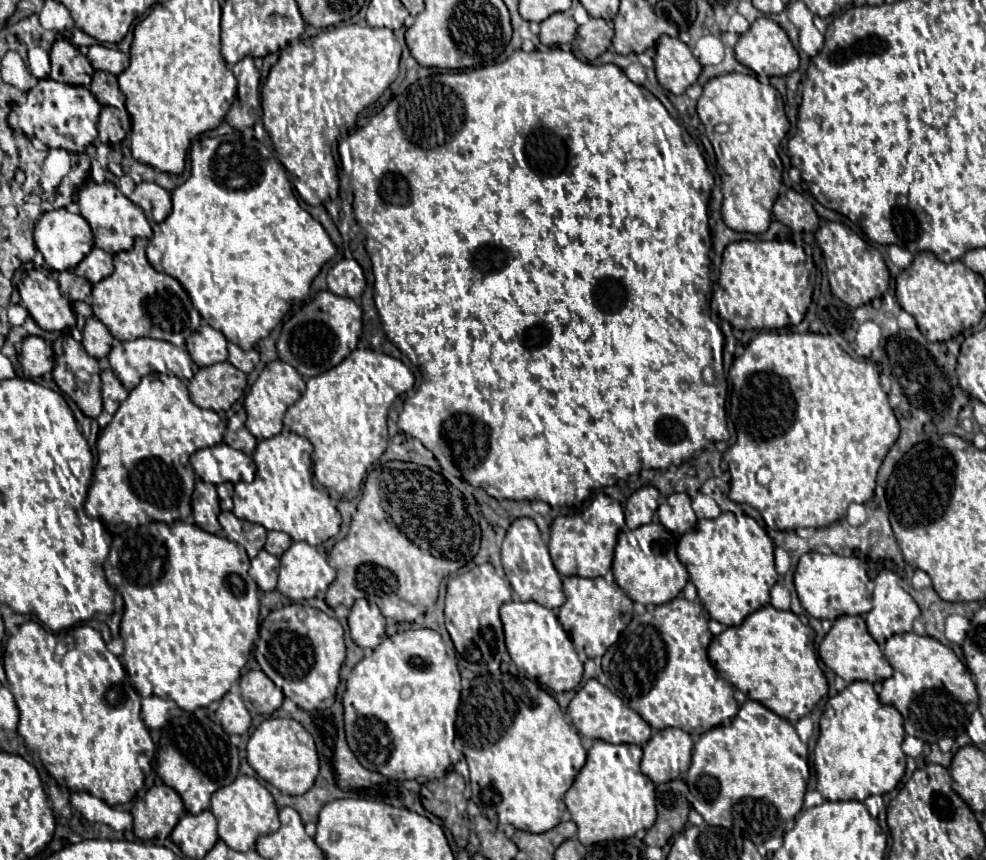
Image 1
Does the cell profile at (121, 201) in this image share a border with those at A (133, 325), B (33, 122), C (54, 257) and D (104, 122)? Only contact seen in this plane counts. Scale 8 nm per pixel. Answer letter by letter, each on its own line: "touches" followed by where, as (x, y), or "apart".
A: touches (133, 245)
B: apart
C: touches (89, 227)
D: apart

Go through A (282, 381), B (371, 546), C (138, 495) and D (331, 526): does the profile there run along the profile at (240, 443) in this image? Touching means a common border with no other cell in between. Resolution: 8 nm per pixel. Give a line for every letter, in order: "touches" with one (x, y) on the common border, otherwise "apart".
A: touches (245, 424)
B: apart
C: touches (225, 430)
D: touches (254, 449)

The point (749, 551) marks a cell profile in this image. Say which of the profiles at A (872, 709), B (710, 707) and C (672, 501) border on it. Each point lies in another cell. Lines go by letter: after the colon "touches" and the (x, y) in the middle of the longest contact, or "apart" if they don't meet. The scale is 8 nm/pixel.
A: apart
B: touches (705, 609)
C: touches (688, 531)

